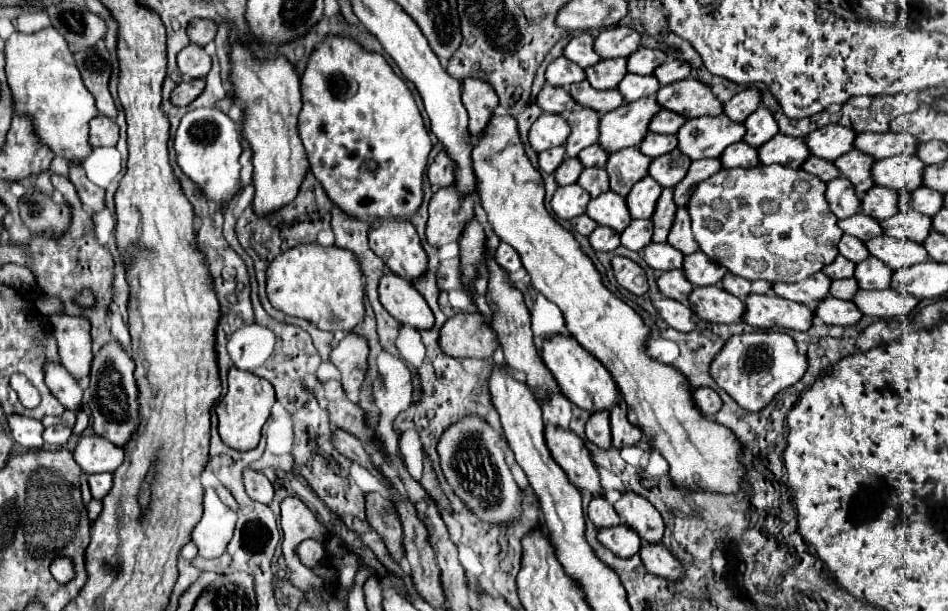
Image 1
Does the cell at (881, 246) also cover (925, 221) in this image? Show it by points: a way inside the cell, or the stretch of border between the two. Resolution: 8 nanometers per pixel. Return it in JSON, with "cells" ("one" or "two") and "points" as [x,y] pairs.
{"cells":"two","points":[[883,235],[892,236],[893,238],[904,240],[905,242],[911,241],[916,242],[917,244],[921,244]]}

